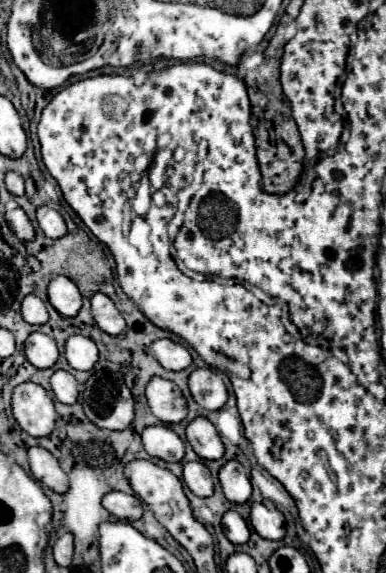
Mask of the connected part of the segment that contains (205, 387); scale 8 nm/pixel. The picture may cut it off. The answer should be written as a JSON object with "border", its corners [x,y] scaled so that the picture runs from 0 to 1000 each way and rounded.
{"border":[[[510,642],[490,656],[500,698],[531,716],[567,716],[588,702],[588,677],[567,653],[541,642]]]}

